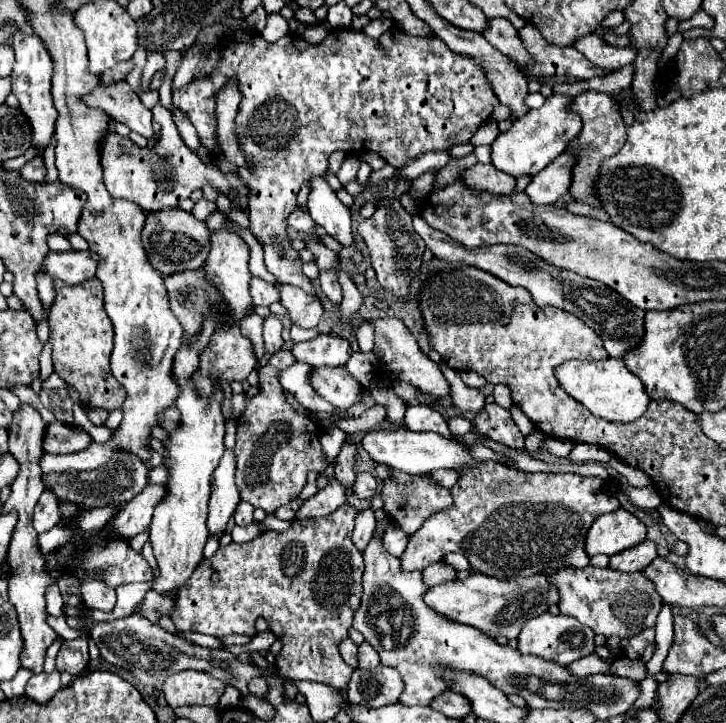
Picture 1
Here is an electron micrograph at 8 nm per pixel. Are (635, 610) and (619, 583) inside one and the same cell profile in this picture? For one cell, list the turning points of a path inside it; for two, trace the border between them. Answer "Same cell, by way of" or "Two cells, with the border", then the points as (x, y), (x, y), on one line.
Same cell, by way of (626, 599)

